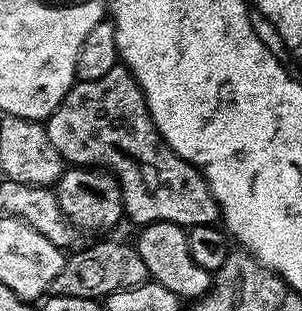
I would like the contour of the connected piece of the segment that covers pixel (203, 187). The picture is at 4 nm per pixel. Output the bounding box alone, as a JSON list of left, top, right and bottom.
[45,64,221,227]

